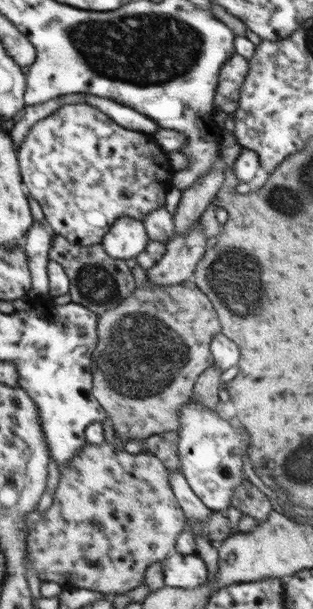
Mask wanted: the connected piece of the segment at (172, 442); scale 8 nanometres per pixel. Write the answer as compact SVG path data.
M177 431L164 432L161 434L154 434L149 438L140 439L136 443L128 443L128 445L121 445L124 449L130 451L144 450L144 444L149 449L149 453L155 455L168 470L181 471L181 461L178 455L178 442L180 434Z

